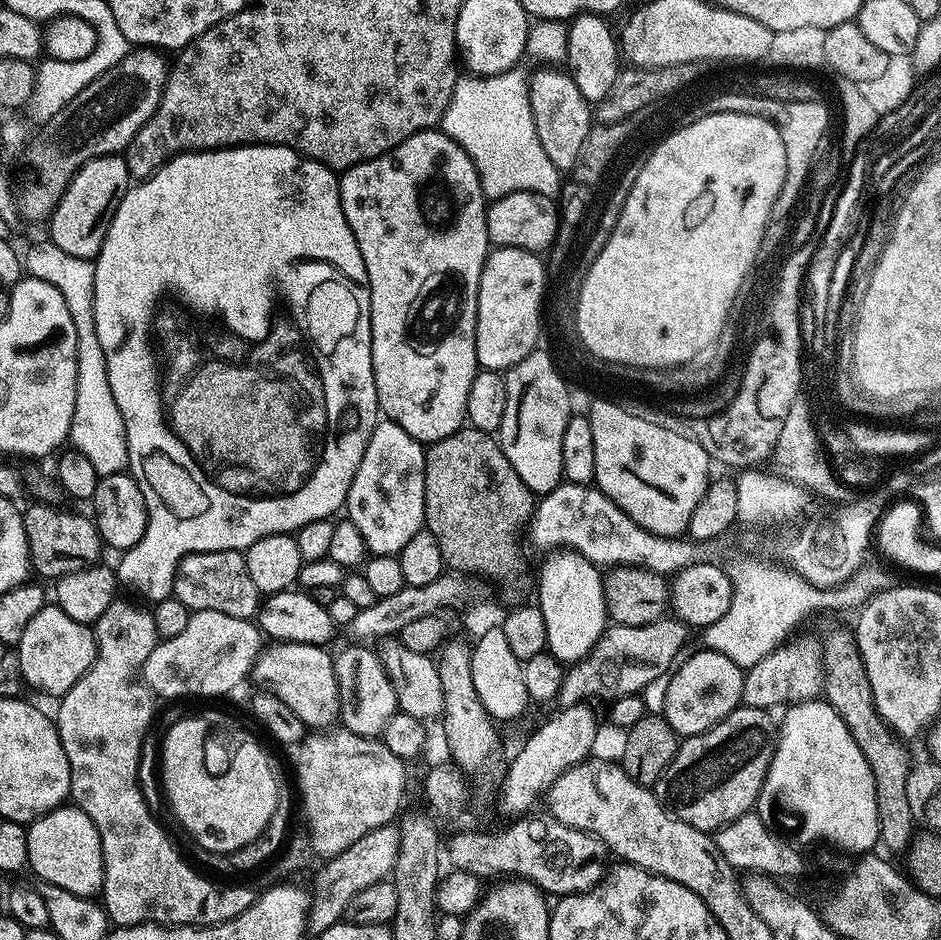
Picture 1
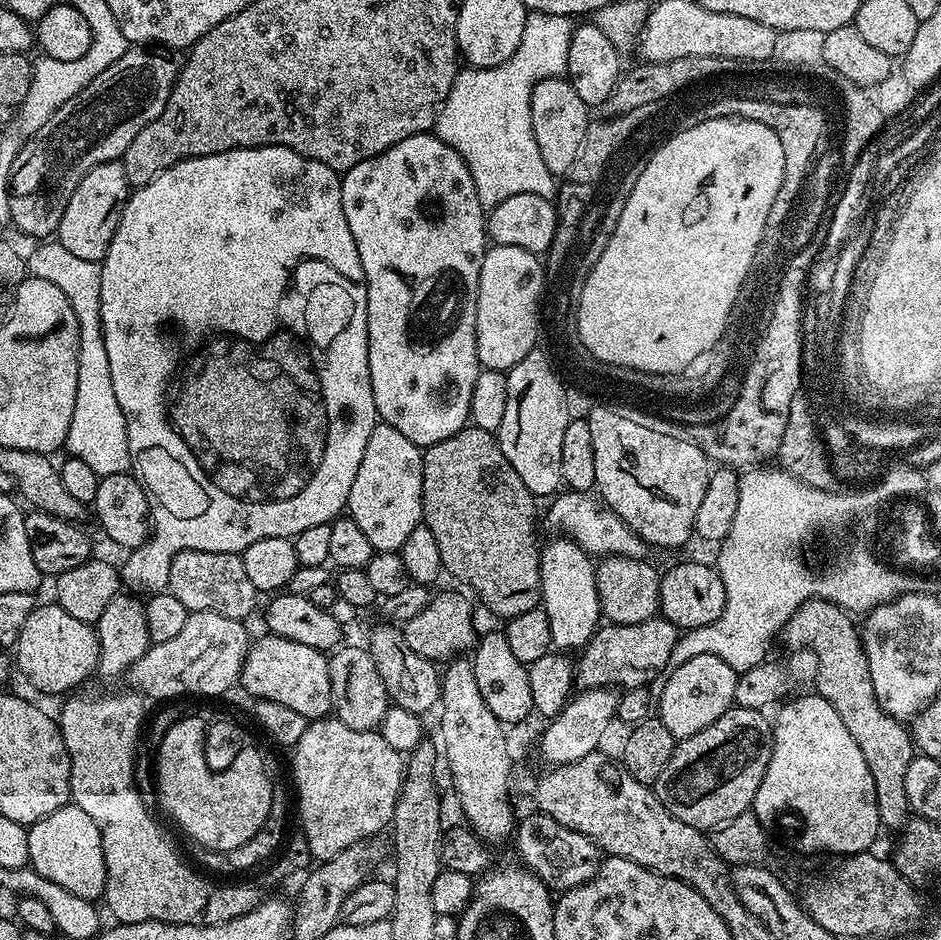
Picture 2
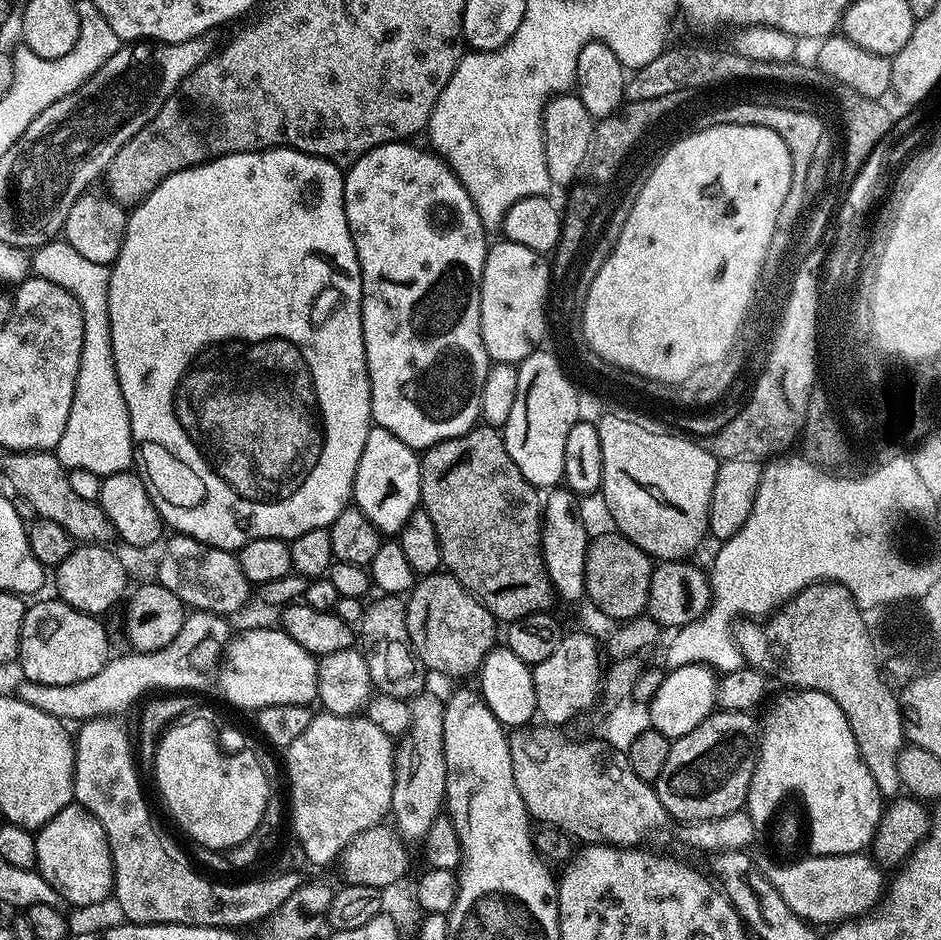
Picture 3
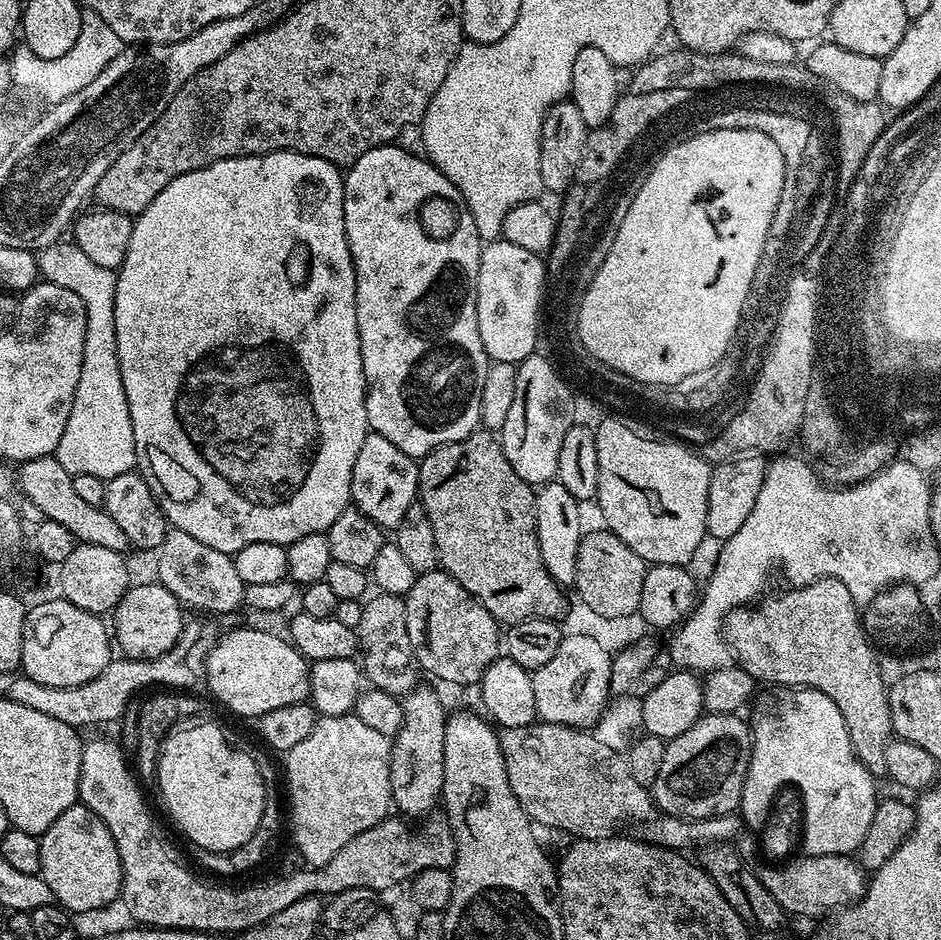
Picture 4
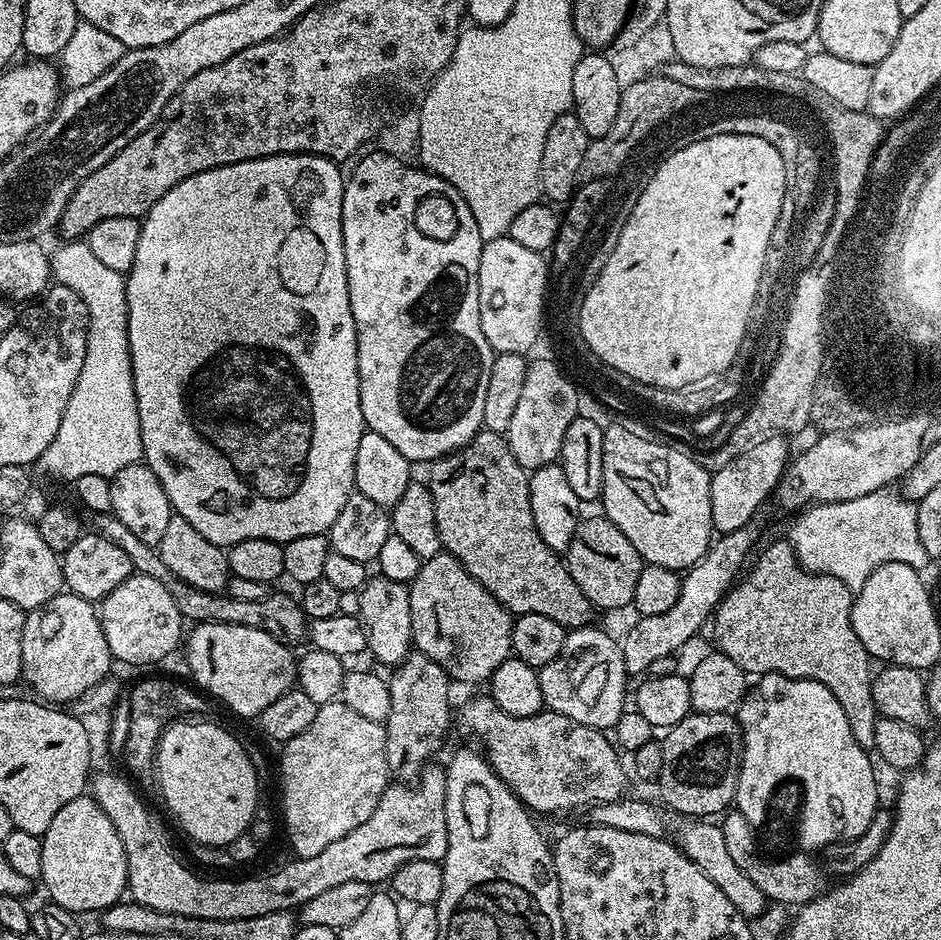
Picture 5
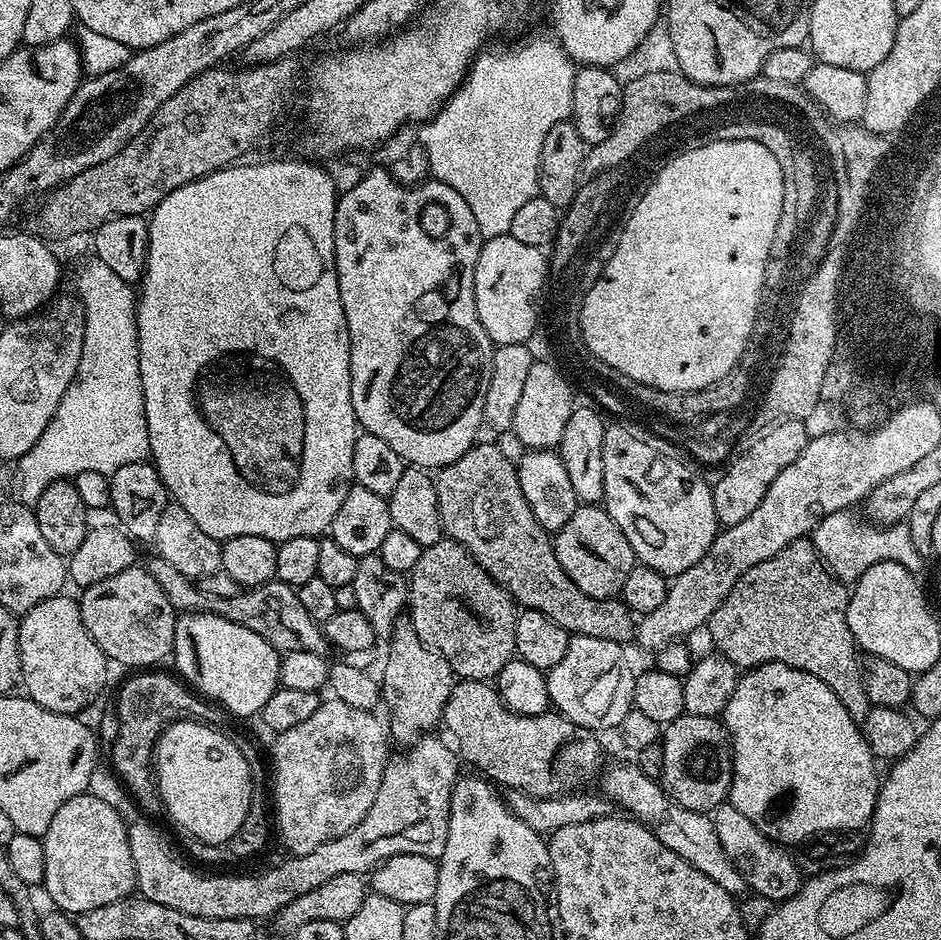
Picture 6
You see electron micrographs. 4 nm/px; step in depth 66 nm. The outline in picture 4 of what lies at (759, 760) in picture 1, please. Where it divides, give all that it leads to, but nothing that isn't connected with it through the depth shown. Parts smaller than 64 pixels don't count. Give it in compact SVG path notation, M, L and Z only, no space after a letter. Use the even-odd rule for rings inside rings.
M716 713L700 719L666 743L658 778L650 785L654 804L661 813L699 822L736 812L752 757L752 729L743 715Z

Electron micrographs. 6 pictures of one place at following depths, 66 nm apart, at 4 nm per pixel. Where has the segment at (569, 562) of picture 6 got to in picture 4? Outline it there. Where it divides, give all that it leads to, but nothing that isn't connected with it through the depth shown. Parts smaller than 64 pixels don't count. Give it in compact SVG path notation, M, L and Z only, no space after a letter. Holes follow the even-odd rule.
M585 531L580 538L580 553L578 554L578 570L574 591L582 603L590 606L595 613L605 615L606 618L625 617L639 612L642 602L642 582L646 582L649 565L622 538L613 532Z

